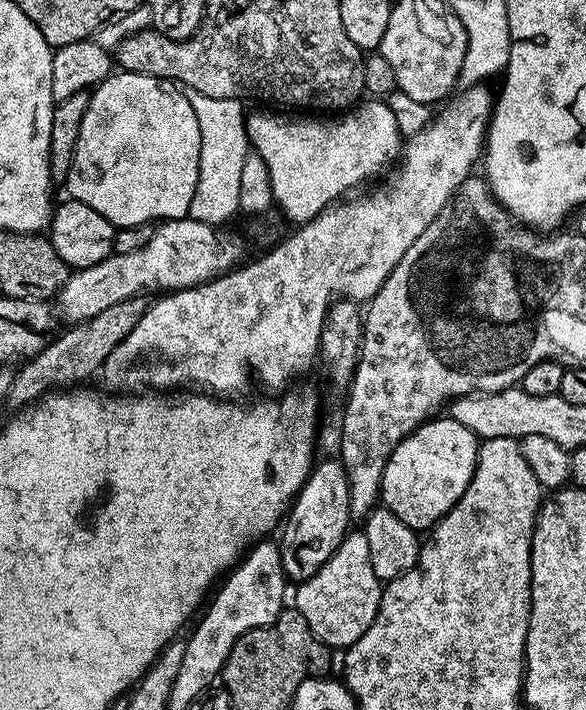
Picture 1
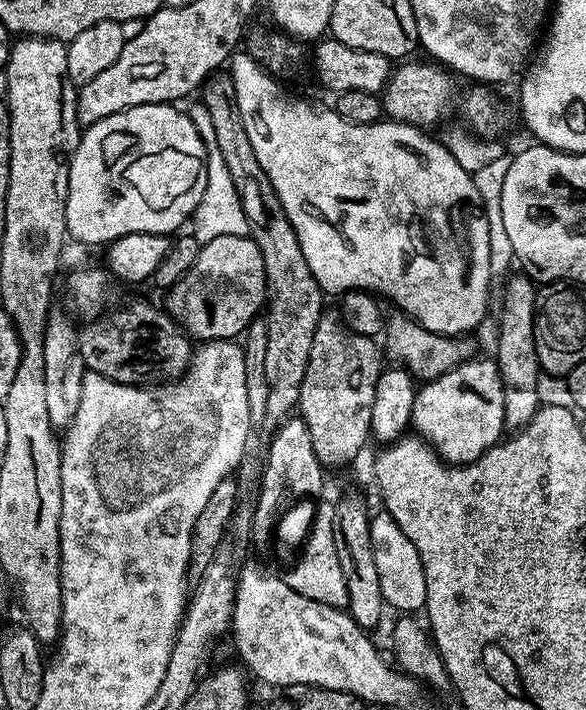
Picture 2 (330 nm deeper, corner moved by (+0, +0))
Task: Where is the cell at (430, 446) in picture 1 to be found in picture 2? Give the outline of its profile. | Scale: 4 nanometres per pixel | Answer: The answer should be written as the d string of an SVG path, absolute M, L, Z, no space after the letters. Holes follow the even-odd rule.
M470 359L438 378L421 383L414 398L411 427L415 435L450 464L474 462L500 443L506 432L500 371L495 359L480 359Z

